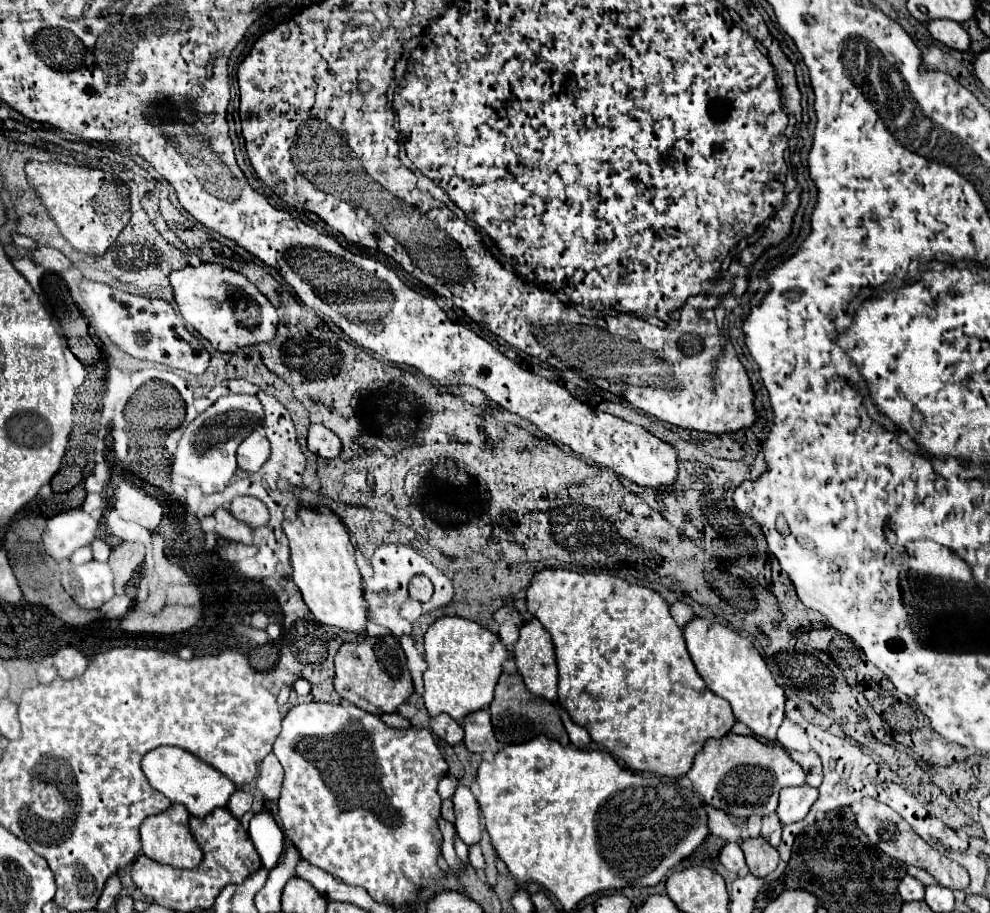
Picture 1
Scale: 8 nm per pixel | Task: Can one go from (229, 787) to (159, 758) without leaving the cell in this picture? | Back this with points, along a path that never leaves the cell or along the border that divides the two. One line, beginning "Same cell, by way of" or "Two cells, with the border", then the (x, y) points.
Same cell, by way of (222, 790), (179, 774)

